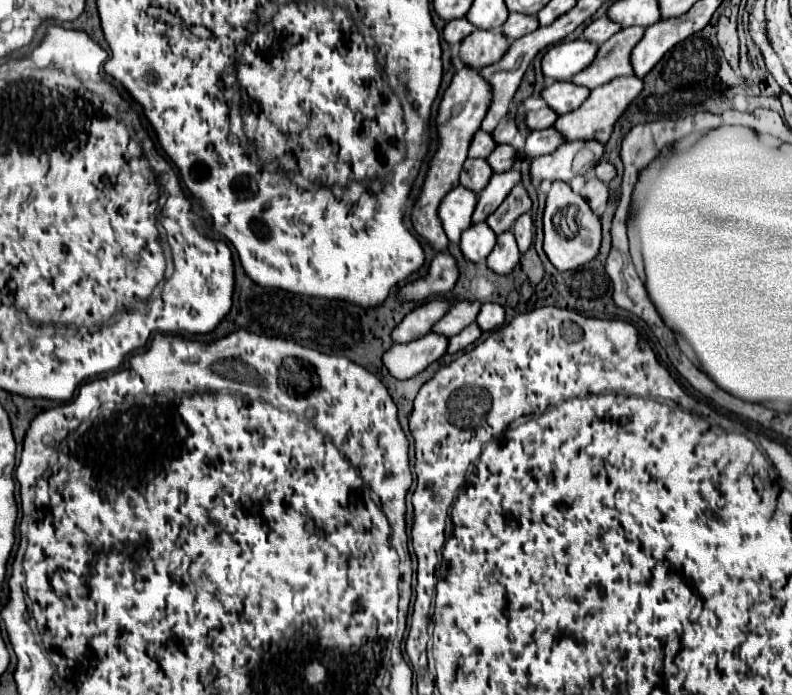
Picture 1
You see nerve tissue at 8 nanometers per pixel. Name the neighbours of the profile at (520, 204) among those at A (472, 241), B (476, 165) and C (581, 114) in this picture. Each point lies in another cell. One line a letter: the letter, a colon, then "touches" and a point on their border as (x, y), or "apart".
A: touches (491, 228)
B: apart
C: apart

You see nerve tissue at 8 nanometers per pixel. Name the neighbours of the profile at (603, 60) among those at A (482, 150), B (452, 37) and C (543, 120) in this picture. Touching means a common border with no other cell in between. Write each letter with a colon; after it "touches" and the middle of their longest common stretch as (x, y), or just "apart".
A: apart
B: apart
C: apart

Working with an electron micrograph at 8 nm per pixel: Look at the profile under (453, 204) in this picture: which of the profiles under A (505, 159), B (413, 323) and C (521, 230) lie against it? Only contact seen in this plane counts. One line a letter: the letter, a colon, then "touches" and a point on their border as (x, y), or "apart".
A: apart
B: apart
C: apart

